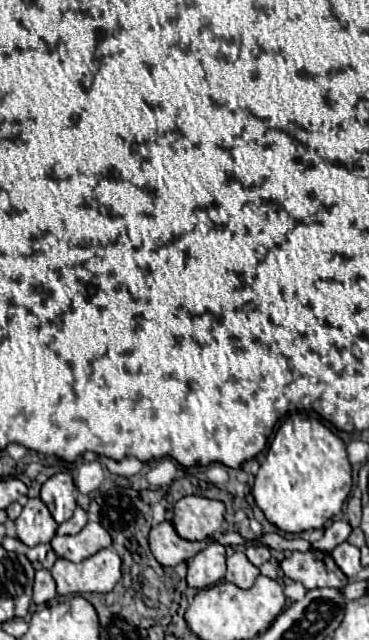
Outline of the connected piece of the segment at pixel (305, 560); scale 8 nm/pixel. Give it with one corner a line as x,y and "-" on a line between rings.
321,550
291,552
289,558
281,560
281,570
287,578
301,582
307,590
311,588
337,588
341,590
349,580
339,570
331,554

